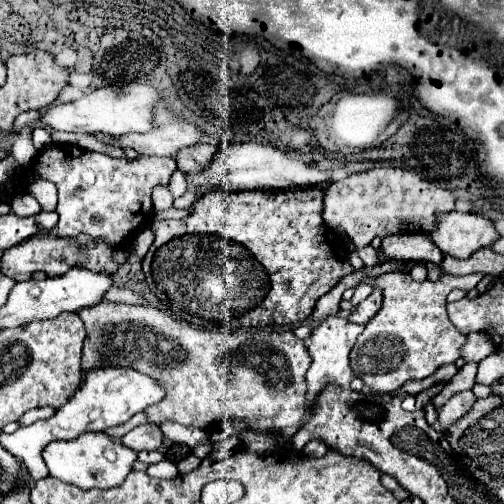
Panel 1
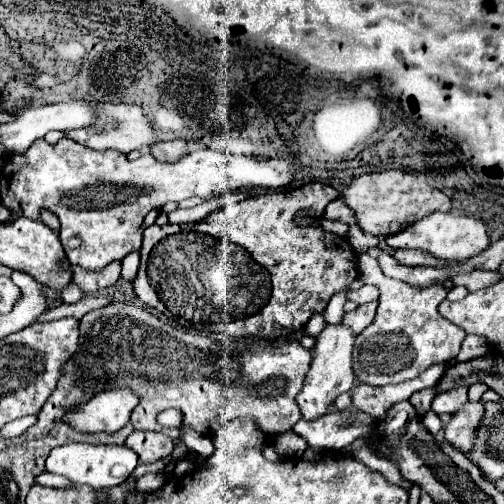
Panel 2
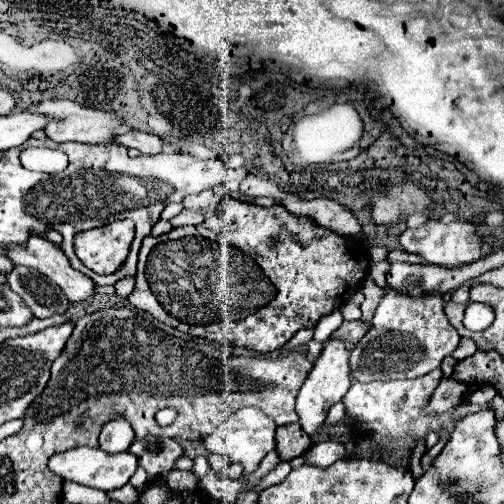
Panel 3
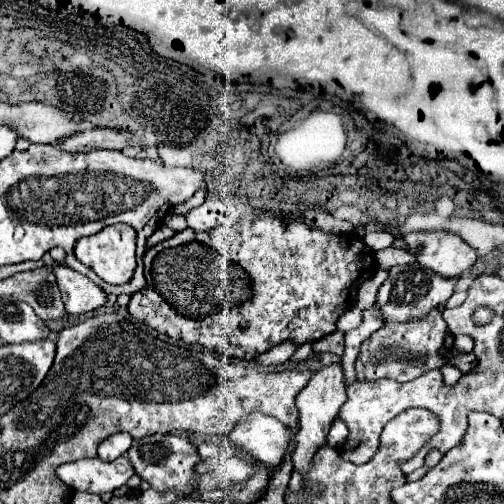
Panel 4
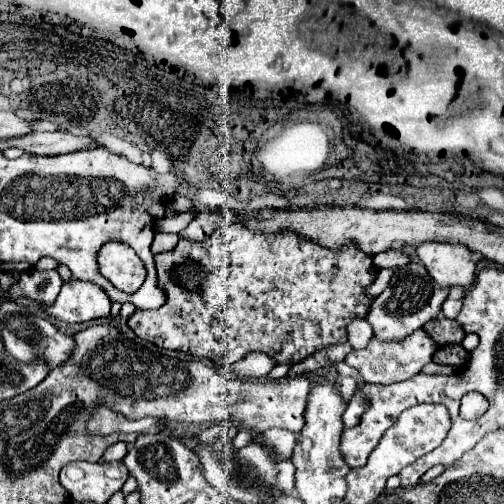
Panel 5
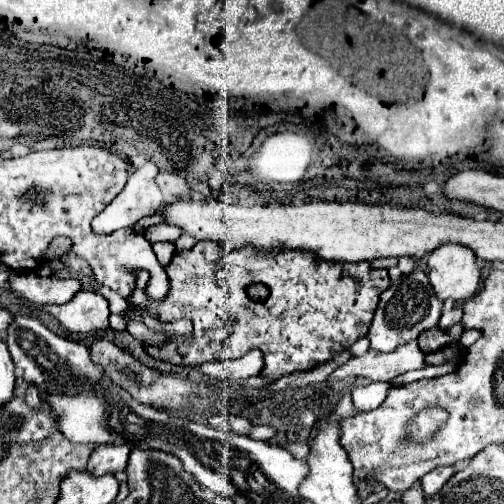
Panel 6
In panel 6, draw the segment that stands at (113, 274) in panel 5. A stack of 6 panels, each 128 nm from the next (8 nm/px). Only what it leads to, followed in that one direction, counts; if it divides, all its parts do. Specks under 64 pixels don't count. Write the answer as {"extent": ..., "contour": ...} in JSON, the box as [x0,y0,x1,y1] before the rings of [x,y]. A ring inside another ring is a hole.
{"extent":[129,240,390,380],"contour":[[[202,240],[190,250],[174,252],[170,264],[166,266],[166,274],[170,278],[170,292],[162,302],[154,302],[146,296],[148,272],[136,270],[134,274],[136,274],[136,286],[129,298],[132,304],[137,304],[146,312],[154,314],[160,322],[176,322],[182,318],[190,318],[194,324],[192,334],[186,338],[170,336],[160,346],[152,346],[152,344],[144,346],[150,356],[174,364],[182,364],[182,366],[186,364],[198,366],[204,362],[240,358],[248,350],[258,348],[264,354],[264,362],[266,362],[262,376],[270,376],[274,380],[288,372],[314,368],[316,364],[328,360],[328,356],[348,350],[358,338],[366,336],[380,294],[388,288],[390,282],[388,272],[374,270],[370,262],[330,262],[308,250],[278,250],[274,260],[274,254],[270,250],[244,246],[234,252],[224,252],[224,248],[220,248],[220,242],[214,240]],[[258,282],[266,284],[270,290],[270,296],[262,302],[252,300],[248,296],[248,286]]]}

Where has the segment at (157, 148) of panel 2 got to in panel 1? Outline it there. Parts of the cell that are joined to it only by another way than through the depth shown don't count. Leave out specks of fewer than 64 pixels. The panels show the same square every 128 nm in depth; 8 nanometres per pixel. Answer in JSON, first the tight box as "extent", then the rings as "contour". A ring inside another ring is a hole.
{"extent":[176,144,218,174],"contour":[[[198,144],[198,146],[192,146],[192,148],[186,148],[178,154],[176,162],[178,162],[178,168],[188,174],[188,172],[194,172],[194,174],[200,174],[204,172],[210,162],[214,160],[214,156],[218,154],[218,146],[212,146],[212,144]]]}

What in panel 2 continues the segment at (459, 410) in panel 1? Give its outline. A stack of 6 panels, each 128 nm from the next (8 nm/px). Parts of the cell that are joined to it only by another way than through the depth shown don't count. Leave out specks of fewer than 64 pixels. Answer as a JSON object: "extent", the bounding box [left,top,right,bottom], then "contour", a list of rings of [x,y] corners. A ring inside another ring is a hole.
{"extent":[444,402,484,452],"contour":[[[466,402],[458,412],[450,414],[444,426],[444,438],[456,446],[460,452],[468,452],[472,448],[472,436],[476,432],[476,424],[484,412],[482,402]]]}

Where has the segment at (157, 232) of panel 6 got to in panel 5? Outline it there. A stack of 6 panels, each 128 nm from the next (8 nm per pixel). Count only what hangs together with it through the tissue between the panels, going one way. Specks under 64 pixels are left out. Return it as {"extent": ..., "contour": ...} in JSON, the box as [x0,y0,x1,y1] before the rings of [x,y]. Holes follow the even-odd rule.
{"extent":[156,210,192,234],"contour":[[[190,210],[188,212],[182,212],[182,214],[176,214],[172,218],[162,218],[156,222],[156,230],[158,232],[174,232],[174,234],[180,234],[192,220],[192,214]]]}

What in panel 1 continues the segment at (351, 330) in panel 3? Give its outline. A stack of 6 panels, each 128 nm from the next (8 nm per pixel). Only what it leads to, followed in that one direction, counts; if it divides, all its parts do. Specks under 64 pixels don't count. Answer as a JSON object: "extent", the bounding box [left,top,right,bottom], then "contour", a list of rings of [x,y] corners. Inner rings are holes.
{"extent":[350,286,382,324],"contour":[[[376,286],[372,290],[372,294],[356,308],[356,312],[350,316],[352,322],[358,322],[358,324],[366,324],[378,310],[380,310],[380,304],[382,304],[382,292],[380,288]]]}

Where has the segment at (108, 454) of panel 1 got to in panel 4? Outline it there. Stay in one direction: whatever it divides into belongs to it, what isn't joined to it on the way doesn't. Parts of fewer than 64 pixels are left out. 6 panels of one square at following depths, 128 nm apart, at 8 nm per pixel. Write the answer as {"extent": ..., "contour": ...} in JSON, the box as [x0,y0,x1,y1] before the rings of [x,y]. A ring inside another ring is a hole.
{"extent":[56,454,134,496],"contour":[[[126,454],[112,462],[104,462],[96,456],[62,464],[58,466],[56,474],[64,484],[68,484],[74,490],[94,492],[102,496],[122,488],[134,474],[134,468]]]}

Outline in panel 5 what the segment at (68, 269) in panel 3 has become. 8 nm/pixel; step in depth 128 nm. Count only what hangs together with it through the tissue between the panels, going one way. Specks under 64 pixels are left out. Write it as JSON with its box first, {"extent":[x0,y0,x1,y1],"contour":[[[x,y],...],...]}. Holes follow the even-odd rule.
{"extent":[13,278,110,324],"contour":[[[76,278],[62,284],[62,290],[52,308],[41,308],[38,302],[28,300],[28,298],[14,298],[13,301],[50,314],[68,324],[88,322],[88,320],[110,314],[110,298],[106,296],[106,292],[92,282],[84,282]]]}

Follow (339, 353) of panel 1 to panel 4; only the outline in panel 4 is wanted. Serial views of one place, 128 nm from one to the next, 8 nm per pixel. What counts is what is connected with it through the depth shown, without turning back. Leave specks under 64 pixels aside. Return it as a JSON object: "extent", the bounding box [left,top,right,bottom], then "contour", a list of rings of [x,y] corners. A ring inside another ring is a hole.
{"extent":[292,364,346,476],"contour":[[[340,364],[322,366],[318,372],[314,372],[314,376],[296,396],[300,424],[298,424],[298,432],[296,432],[296,450],[292,452],[292,460],[294,460],[294,468],[302,476],[312,466],[312,456],[326,444],[326,434],[328,434],[334,418],[338,416],[338,410],[344,404],[344,400],[346,400],[346,382],[344,382],[344,372],[342,372]]]}

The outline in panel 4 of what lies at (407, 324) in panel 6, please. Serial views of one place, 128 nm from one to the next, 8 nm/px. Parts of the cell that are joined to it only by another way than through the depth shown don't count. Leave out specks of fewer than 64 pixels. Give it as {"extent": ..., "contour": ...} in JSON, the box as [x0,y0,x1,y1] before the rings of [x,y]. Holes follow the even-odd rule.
{"extent":[376,262,458,322],"contour":[[[418,262],[394,266],[388,272],[386,282],[378,290],[376,304],[380,304],[384,320],[404,322],[404,320],[410,320],[410,318],[420,318],[420,316],[426,316],[430,312],[430,308],[444,306],[446,300],[454,294],[456,282],[458,282],[458,278],[444,278],[444,276],[420,266]]]}

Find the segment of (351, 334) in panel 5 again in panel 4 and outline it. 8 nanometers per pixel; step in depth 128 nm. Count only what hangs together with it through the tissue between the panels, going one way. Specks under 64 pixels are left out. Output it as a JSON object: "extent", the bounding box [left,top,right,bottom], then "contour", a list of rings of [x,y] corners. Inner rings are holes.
{"extent":[338,306,362,332],"contour":[[[352,306],[350,310],[346,310],[346,312],[340,316],[340,320],[338,320],[338,330],[348,332],[348,330],[356,328],[356,326],[360,324],[360,320],[362,320],[362,310],[360,310],[358,306]]]}

